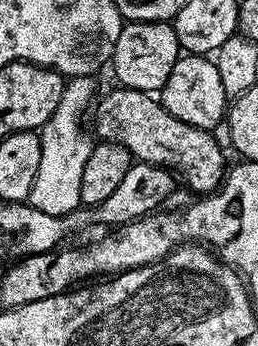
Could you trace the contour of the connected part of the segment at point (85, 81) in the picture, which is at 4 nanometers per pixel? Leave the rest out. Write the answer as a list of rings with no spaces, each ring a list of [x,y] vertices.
[[[93,75],[69,79],[60,104],[40,131],[42,139],[40,169],[36,174],[36,180],[33,181],[28,202],[46,215],[60,216],[78,209],[81,205],[80,184],[83,180],[84,166],[94,144],[80,131],[79,117],[86,108],[88,110],[91,107],[99,93],[95,81],[97,79]]]

